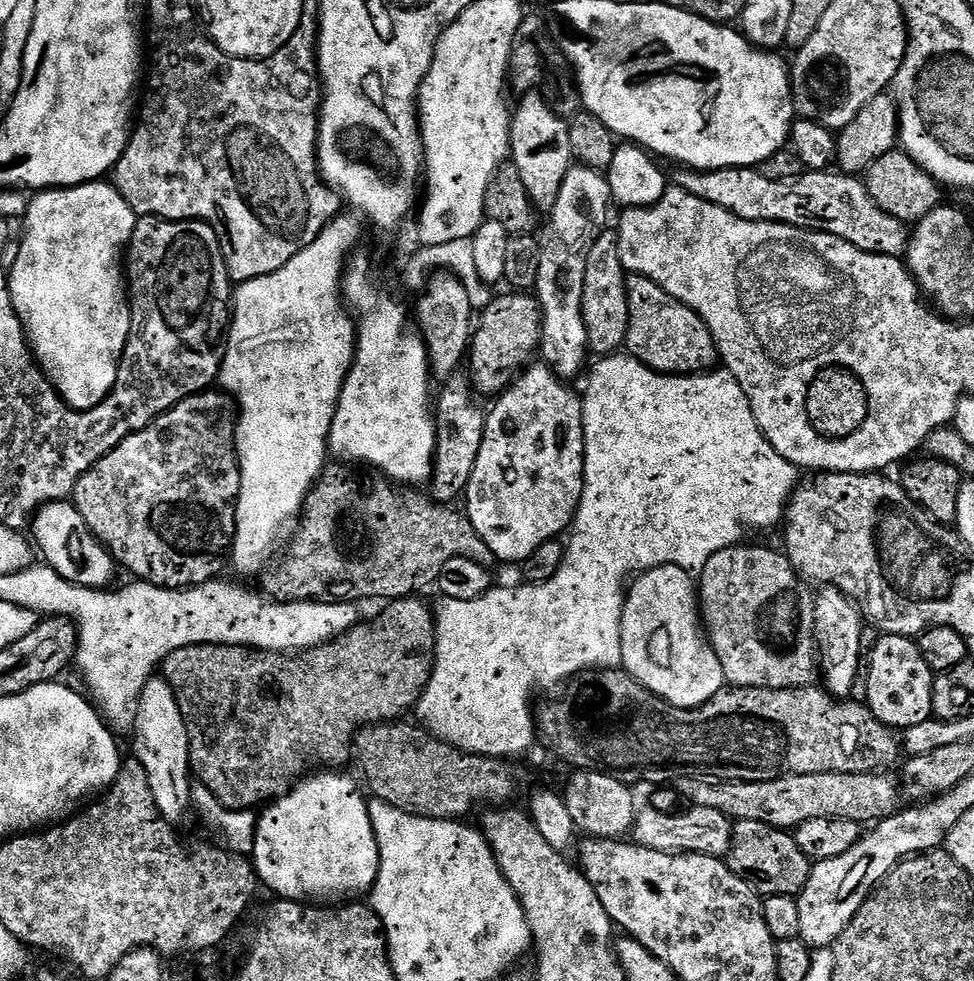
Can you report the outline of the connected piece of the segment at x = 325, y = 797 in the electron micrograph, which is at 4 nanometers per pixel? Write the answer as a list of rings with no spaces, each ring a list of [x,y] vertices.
[[[320,770],[317,776],[308,774],[285,796],[271,801],[259,813],[256,821],[256,836],[252,839],[250,859],[256,870],[257,881],[281,900],[301,902],[327,902],[340,906],[345,902],[364,898],[371,893],[378,878],[380,855],[372,825],[373,813],[368,813],[365,793],[356,789],[356,784],[340,770]]]

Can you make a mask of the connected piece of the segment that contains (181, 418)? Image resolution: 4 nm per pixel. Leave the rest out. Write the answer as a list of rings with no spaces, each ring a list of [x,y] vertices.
[[[205,390],[197,392],[196,395],[187,396],[185,400],[175,404],[169,412],[157,416],[141,432],[127,436],[118,447],[107,452],[89,472],[81,476],[76,484],[74,503],[78,514],[82,514],[86,526],[90,526],[90,530],[107,548],[113,561],[119,567],[121,564],[126,571],[133,572],[136,575],[133,577],[137,581],[153,584],[159,588],[179,590],[206,584],[209,580],[217,579],[223,573],[220,571],[223,570],[224,564],[226,568],[226,561],[232,551],[232,540],[236,537],[236,499],[240,493],[240,460],[236,457],[236,421],[237,417],[234,415],[233,405],[223,391]]]

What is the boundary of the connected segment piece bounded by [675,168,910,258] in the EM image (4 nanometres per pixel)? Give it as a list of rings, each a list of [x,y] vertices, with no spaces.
[[[723,168],[713,172],[680,170],[675,183],[685,192],[694,194],[714,206],[722,206],[722,210],[743,220],[765,220],[771,224],[789,224],[795,228],[806,228],[809,232],[825,232],[850,242],[850,246],[858,246],[858,250],[866,250],[879,256],[900,258],[908,251],[909,225],[886,214],[886,210],[882,210],[882,206],[878,206],[878,202],[870,198],[863,179],[843,175],[836,170],[805,171],[804,175],[796,180],[771,180],[756,168]]]

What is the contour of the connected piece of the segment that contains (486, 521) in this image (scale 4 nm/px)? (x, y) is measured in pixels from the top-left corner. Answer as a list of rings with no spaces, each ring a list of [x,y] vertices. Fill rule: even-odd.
[[[536,363],[525,367],[524,371],[509,383],[508,387],[500,393],[498,399],[493,403],[497,404],[490,408],[487,413],[488,421],[486,422],[486,434],[482,438],[482,450],[478,450],[478,462],[474,462],[474,474],[470,474],[466,493],[466,501],[468,500],[467,518],[474,526],[474,530],[478,530],[482,542],[486,542],[486,546],[490,546],[490,550],[500,562],[504,562],[504,560],[522,562],[527,556],[534,554],[534,550],[538,550],[538,546],[542,546],[542,542],[557,539],[561,535],[559,532],[563,528],[565,531],[576,519],[576,508],[580,504],[584,489],[584,401],[577,393],[575,396],[567,388],[569,385],[556,375],[548,364]]]

